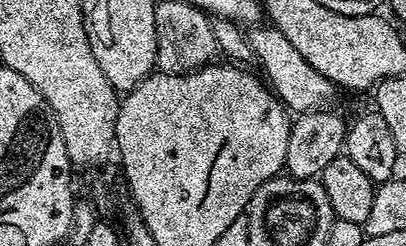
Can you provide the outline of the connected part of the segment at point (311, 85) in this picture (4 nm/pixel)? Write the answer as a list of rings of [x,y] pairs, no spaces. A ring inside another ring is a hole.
[[[255,26],[247,32],[247,41],[253,46],[255,60],[263,63],[263,68],[267,71],[266,83],[284,108],[292,113],[302,114],[332,107],[331,99],[337,93],[336,84],[325,78],[325,74],[317,74],[317,70],[313,70],[313,66],[309,66],[305,58],[301,58],[301,53],[291,45],[289,38],[285,38],[285,34],[281,34],[281,30],[270,26]]]

